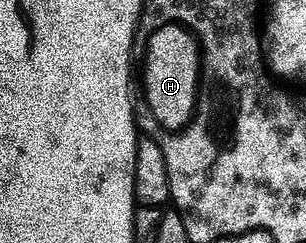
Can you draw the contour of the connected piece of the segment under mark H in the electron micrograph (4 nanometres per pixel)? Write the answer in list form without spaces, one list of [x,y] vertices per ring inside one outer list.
[[[162,25],[152,32],[144,57],[146,103],[161,130],[180,132],[192,121],[199,101],[202,68],[199,41],[182,25]]]

